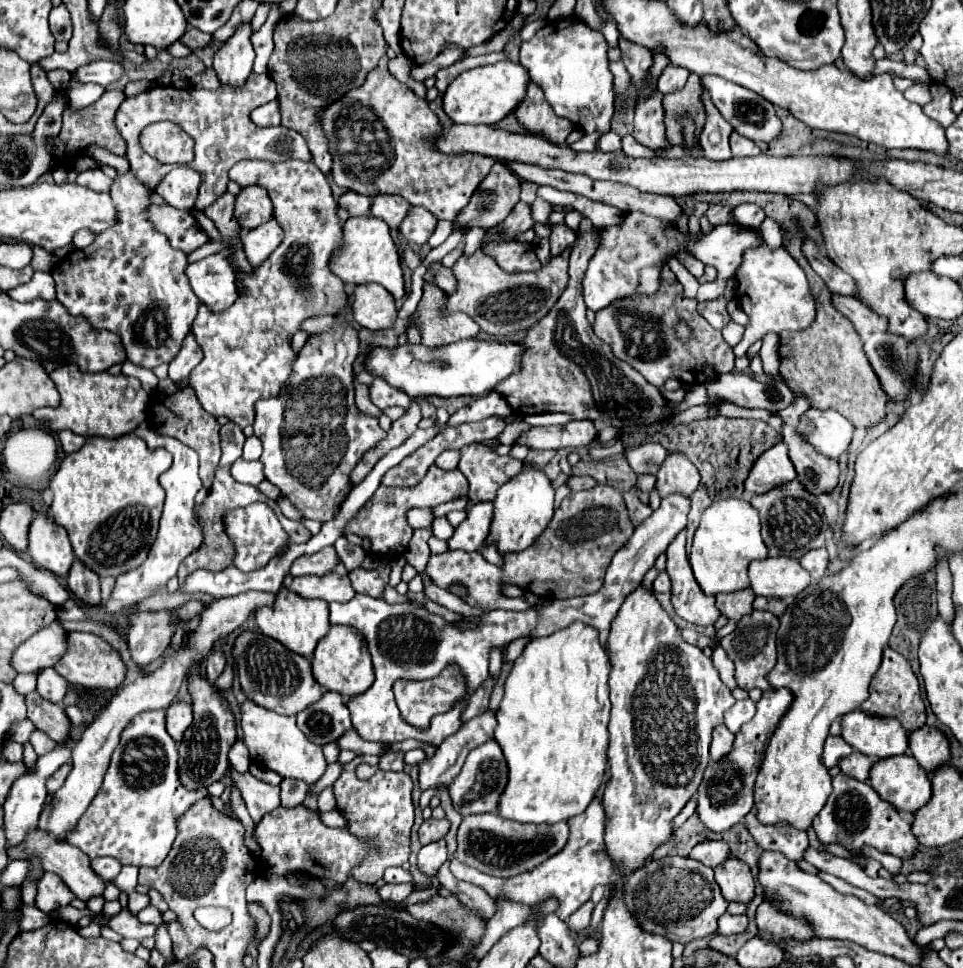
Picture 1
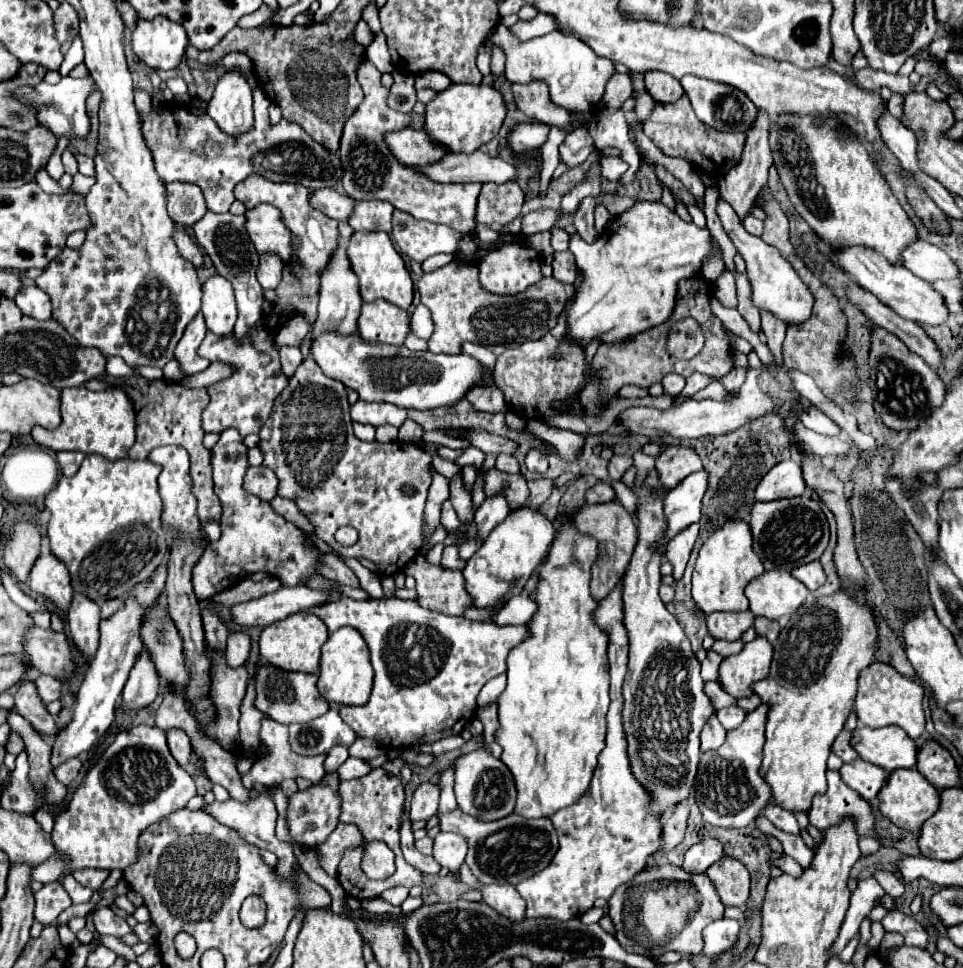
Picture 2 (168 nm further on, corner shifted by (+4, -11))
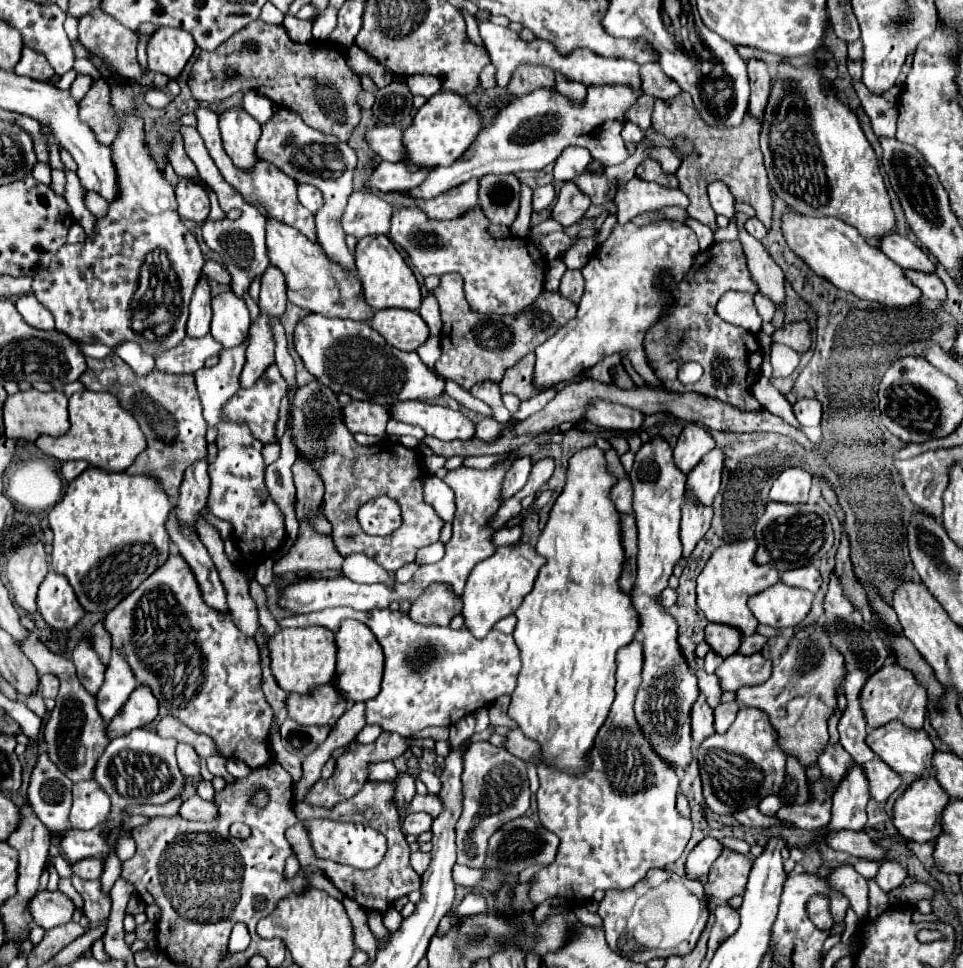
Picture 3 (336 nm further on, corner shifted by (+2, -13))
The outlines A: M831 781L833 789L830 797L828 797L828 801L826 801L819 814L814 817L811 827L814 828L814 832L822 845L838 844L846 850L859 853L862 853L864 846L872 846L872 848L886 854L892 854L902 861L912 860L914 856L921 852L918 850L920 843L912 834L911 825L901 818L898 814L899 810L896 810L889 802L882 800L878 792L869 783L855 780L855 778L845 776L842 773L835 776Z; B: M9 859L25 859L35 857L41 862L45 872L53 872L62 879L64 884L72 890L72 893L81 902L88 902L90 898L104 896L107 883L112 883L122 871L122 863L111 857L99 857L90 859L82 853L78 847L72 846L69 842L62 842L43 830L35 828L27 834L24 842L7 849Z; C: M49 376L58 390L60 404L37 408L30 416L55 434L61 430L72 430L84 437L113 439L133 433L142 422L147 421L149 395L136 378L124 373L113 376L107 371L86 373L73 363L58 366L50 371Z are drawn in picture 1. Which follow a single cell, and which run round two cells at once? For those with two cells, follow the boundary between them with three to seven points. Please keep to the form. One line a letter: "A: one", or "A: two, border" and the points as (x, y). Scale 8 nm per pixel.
A: one
B: two, border (91, 859), (89, 865), (107, 882)
C: one

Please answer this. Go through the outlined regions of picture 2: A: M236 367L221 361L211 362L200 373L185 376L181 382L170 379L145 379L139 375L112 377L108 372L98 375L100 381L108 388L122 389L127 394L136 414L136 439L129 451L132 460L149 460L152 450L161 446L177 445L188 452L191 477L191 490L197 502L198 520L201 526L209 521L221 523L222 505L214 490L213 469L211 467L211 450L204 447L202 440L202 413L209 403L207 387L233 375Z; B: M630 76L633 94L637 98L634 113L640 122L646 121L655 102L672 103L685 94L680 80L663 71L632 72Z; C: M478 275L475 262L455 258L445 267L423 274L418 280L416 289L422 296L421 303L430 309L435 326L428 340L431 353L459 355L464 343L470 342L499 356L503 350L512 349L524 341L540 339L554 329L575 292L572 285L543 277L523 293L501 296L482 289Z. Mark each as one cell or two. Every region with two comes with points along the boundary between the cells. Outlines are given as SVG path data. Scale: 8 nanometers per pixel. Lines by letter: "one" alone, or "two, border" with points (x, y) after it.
A: two, border (179, 382), (192, 388), (206, 387)
B: two, border (643, 73), (643, 86), (654, 102)
C: one

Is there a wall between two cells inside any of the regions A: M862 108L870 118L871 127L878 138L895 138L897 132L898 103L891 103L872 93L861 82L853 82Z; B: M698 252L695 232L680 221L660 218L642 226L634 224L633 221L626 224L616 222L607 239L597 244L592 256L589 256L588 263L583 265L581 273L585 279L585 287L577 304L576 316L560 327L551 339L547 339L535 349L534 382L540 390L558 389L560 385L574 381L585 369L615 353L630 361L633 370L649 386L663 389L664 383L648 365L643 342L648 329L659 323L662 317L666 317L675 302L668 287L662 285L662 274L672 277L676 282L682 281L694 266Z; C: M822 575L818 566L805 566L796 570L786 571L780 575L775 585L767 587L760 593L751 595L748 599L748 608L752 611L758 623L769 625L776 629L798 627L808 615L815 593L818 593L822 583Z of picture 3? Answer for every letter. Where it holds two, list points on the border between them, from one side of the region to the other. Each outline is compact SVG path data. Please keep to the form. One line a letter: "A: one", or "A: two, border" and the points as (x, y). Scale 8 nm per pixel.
A: one
B: one
C: two, border (780, 580), (792, 586), (799, 586), (810, 590), (814, 594)

